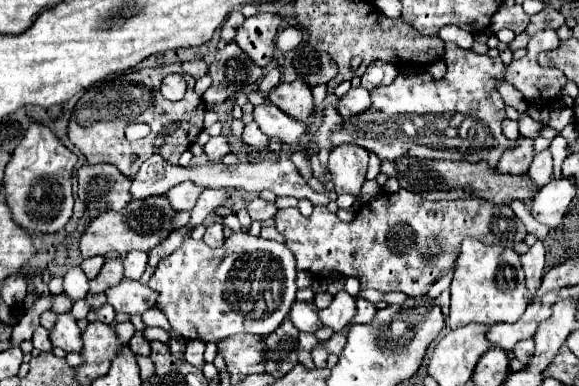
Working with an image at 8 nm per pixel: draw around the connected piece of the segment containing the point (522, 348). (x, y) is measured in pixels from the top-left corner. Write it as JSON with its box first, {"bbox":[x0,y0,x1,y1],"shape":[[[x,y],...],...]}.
{"bbox":[514,339,534,363],"shape":[[[526,339],[526,341],[520,341],[516,343],[516,349],[514,349],[514,357],[522,363],[528,361],[528,357],[534,353],[534,339]]]}

